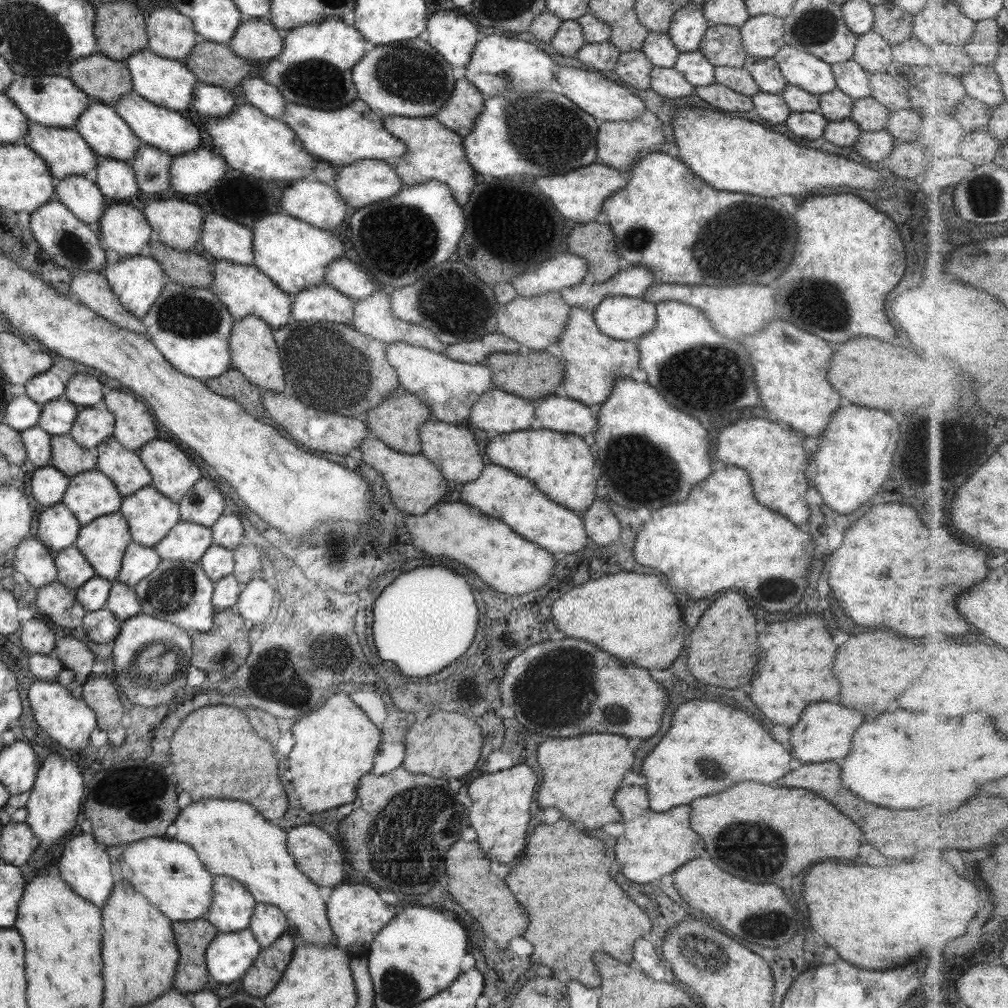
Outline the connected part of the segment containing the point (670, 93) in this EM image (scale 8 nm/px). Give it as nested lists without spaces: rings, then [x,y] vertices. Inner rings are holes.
[[[652,67],[650,72],[650,90],[667,98],[685,98],[694,86],[689,84],[673,67]]]

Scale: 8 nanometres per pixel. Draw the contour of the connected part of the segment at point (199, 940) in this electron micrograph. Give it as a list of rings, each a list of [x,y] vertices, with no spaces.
[[[203,918],[172,922],[172,931],[179,953],[173,988],[190,996],[203,990],[210,980],[204,956],[209,943],[219,932]]]

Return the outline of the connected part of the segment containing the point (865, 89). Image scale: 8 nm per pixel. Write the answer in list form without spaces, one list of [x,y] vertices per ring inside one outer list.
[[[853,60],[833,63],[830,65],[836,89],[849,98],[862,99],[870,96],[868,74]]]

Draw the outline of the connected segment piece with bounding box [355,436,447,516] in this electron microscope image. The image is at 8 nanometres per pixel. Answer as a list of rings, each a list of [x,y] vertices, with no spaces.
[[[373,436],[365,437],[355,452],[357,460],[381,473],[393,506],[407,514],[419,516],[424,514],[431,506],[440,503],[447,492],[446,479],[443,478],[441,471],[420,453],[413,455],[398,453]]]

